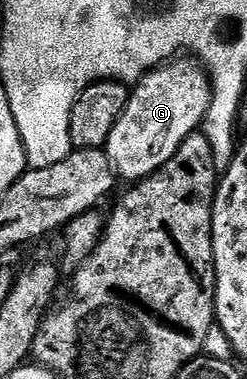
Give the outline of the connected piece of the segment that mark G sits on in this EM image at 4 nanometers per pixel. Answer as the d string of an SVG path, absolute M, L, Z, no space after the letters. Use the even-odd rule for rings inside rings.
M176 58L152 68L130 89L127 105L109 134L105 151L120 181L138 182L151 176L207 119L211 82L194 59Z

